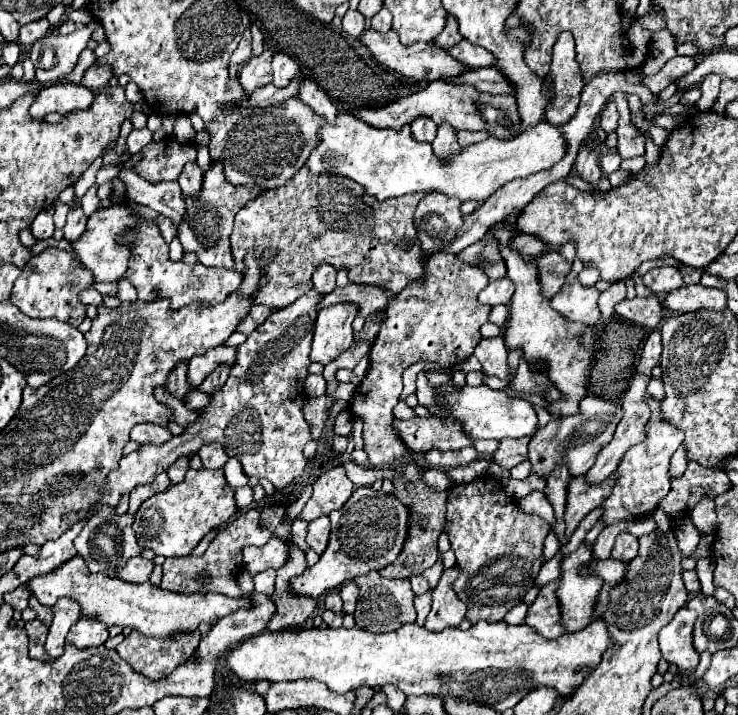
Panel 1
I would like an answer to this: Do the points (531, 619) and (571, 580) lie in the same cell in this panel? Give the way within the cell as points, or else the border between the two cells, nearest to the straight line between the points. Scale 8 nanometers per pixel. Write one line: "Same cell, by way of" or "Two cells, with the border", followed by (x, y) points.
Two cells, with the border (560, 575), (561, 582), (557, 589), (557, 597), (562, 607), (562, 624), (564, 624), (567, 633)

